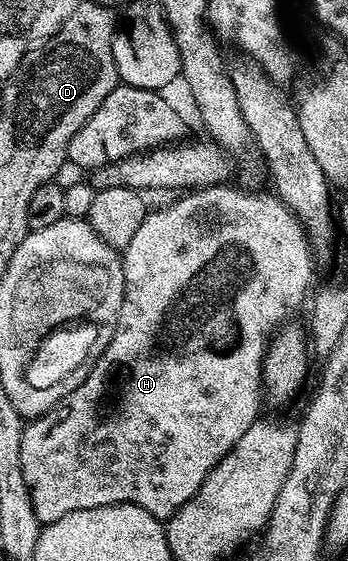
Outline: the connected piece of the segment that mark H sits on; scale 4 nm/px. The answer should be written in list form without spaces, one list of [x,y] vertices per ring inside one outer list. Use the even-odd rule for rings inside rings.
[[[222,183],[219,185],[206,185],[200,189],[194,189],[186,192],[178,201],[173,201],[170,205],[165,205],[162,209],[146,212],[143,223],[139,223],[139,231],[135,231],[135,235],[131,238],[131,243],[127,243],[127,247],[123,250],[121,266],[123,267],[123,275],[125,276],[125,294],[123,295],[123,307],[119,311],[119,319],[117,326],[113,329],[113,336],[108,341],[104,342],[101,354],[96,354],[95,360],[88,366],[89,374],[80,382],[74,384],[73,390],[70,391],[57,404],[51,407],[42,417],[34,417],[24,426],[23,441],[21,443],[21,462],[23,463],[23,479],[29,488],[29,495],[33,510],[37,516],[37,520],[42,526],[55,523],[59,519],[63,519],[63,515],[71,515],[71,511],[87,511],[95,507],[107,507],[108,505],[138,505],[143,507],[143,511],[147,511],[151,515],[155,515],[158,519],[168,519],[171,515],[175,515],[175,511],[179,511],[179,507],[183,507],[183,503],[187,503],[187,499],[191,499],[199,491],[199,487],[203,487],[203,483],[207,479],[210,471],[223,458],[230,453],[235,447],[235,443],[239,443],[239,438],[243,436],[243,431],[247,431],[247,427],[251,427],[251,423],[259,420],[259,414],[262,412],[263,406],[263,390],[261,388],[261,364],[265,358],[265,350],[267,343],[273,340],[274,333],[282,328],[290,320],[289,317],[301,304],[306,304],[307,294],[310,292],[309,284],[313,281],[313,261],[315,262],[315,254],[309,245],[309,235],[304,227],[301,226],[301,220],[297,218],[292,211],[282,203],[280,198],[269,193],[257,193],[261,191],[250,191],[248,188],[240,187],[241,189],[232,189],[232,184]]]

